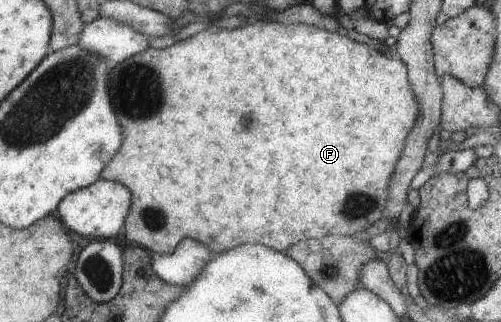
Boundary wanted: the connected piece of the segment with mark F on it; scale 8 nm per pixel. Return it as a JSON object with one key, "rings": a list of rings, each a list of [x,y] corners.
{"rings":[[[262,18],[237,29],[212,27],[166,49],[148,47],[147,51],[116,64],[113,69],[110,89],[116,95],[114,107],[118,107],[118,115],[122,115],[122,127],[126,127],[126,143],[122,143],[122,151],[114,154],[112,161],[101,171],[101,178],[125,184],[132,192],[132,205],[125,219],[124,233],[132,243],[151,253],[170,254],[186,238],[206,243],[216,255],[242,243],[260,243],[285,252],[304,239],[322,239],[329,235],[350,237],[358,231],[366,231],[385,213],[393,171],[398,158],[404,153],[410,130],[420,117],[420,104],[409,83],[408,69],[401,60],[358,41],[350,41],[344,32],[332,33],[322,27],[302,23],[286,26]]]}

